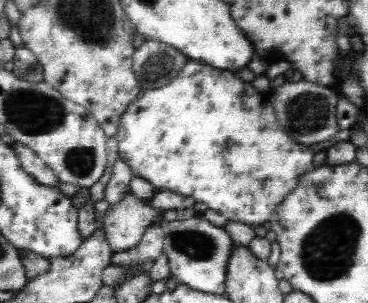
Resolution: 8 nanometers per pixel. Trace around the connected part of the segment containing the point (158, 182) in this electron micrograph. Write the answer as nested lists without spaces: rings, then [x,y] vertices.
[[[187,59],[181,71],[169,83],[152,90],[142,90],[133,99],[133,103],[129,103],[129,107],[126,107],[125,111],[122,112],[115,138],[118,141],[119,158],[129,164],[134,177],[147,179],[148,184],[157,190],[171,190],[185,197],[193,198],[197,203],[205,203],[207,207],[218,211],[228,221],[237,221],[253,227],[269,221],[269,217],[277,205],[300,183],[301,175],[307,172],[307,167],[311,168],[311,159],[315,154],[309,149],[311,145],[297,143],[296,140],[284,134],[267,94],[260,92],[251,85],[251,82],[241,80],[235,72],[219,70],[193,59]]]

